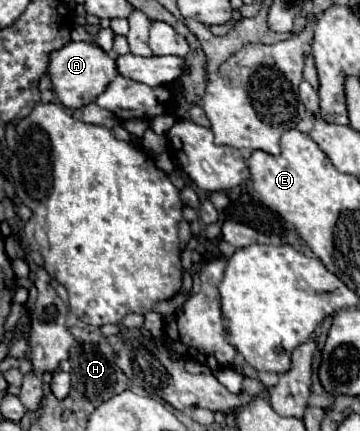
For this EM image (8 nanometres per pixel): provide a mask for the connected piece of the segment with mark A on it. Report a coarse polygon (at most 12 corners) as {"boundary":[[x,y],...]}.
{"boundary":[[70,42],[50,54],[56,102],[78,110],[116,76],[100,46]]}

